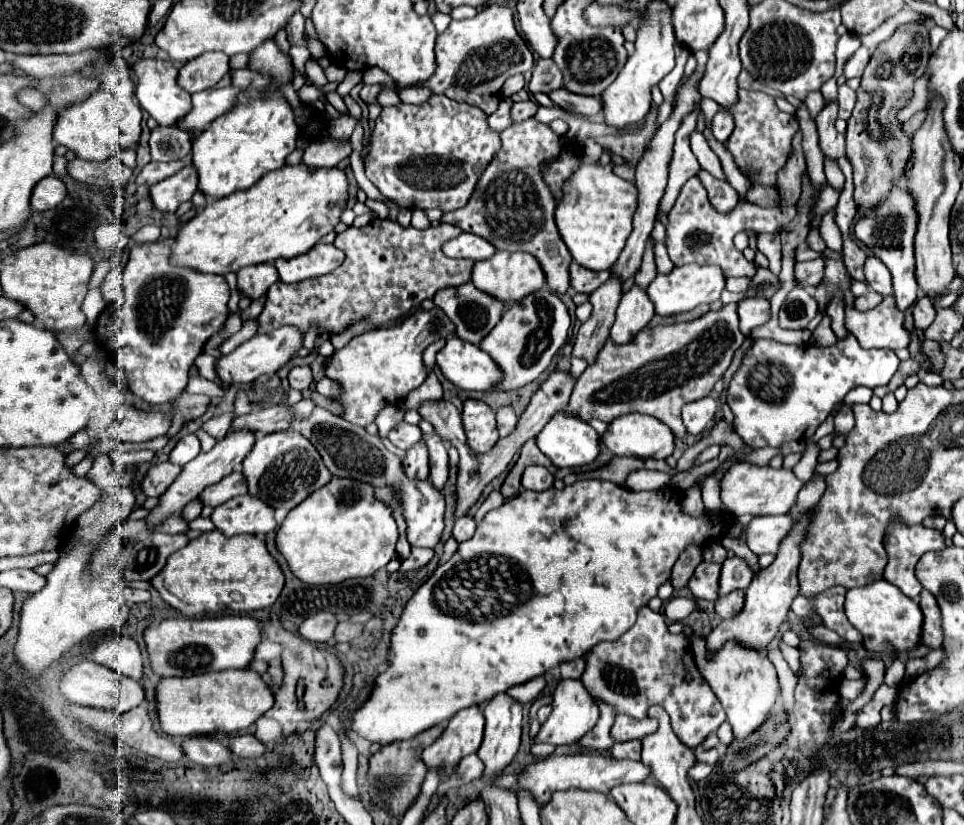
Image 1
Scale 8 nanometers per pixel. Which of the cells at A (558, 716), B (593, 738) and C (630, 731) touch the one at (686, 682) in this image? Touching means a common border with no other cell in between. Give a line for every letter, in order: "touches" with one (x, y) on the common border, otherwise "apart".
A: touches (587, 690)
B: touches (608, 704)
C: touches (633, 718)

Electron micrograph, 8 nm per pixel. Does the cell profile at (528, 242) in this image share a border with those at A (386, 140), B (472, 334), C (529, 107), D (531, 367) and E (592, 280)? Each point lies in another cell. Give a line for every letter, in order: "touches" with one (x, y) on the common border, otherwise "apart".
A: touches (479, 177)
B: apart
C: touches (523, 120)
D: touches (552, 290)
E: touches (569, 276)

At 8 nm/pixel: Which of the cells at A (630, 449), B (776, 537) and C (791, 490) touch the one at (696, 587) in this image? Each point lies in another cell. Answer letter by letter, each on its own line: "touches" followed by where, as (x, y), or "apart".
A: apart
B: apart
C: apart

